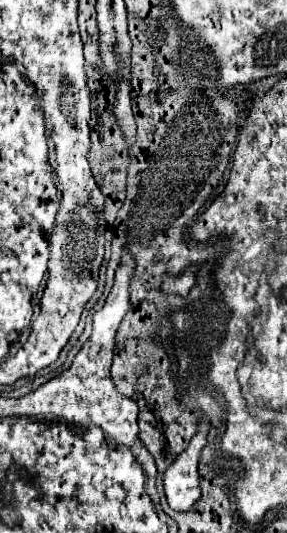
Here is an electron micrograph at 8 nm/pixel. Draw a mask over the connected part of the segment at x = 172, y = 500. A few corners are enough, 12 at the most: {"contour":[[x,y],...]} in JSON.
{"contour":[[201,421],[189,447],[165,471],[173,511],[201,499],[197,463],[209,423]]}

